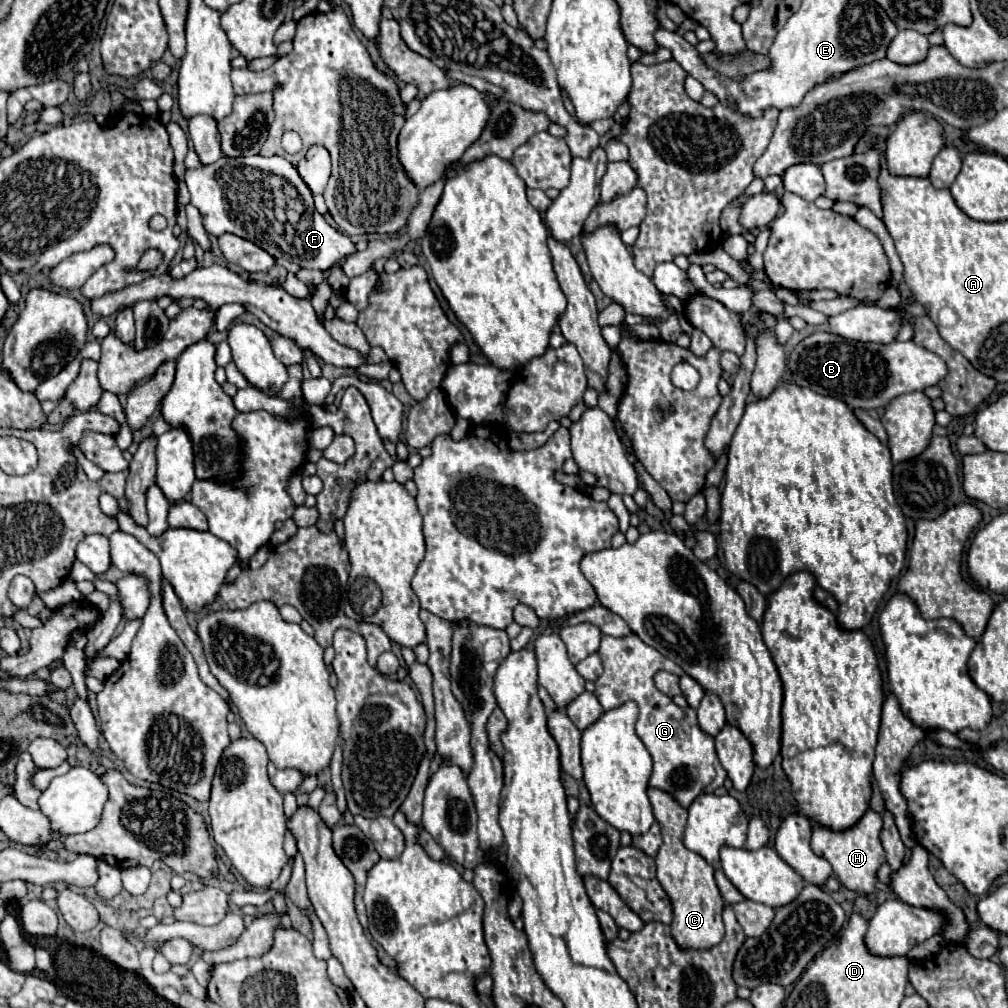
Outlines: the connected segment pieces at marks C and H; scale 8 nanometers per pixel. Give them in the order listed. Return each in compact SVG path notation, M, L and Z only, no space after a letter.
M648 787L648 797L664 837L664 843L656 855L656 867L658 867L658 881L662 889L668 893L672 901L672 909L674 909L674 919L670 925L672 937L684 949L714 947L724 937L724 923L722 923L724 899L714 879L714 867L708 861L704 861L704 857L700 857L698 853L686 849L682 843L688 811L670 793L664 793L662 789Z
M868 809L864 813L864 817L858 819L856 825L844 829L844 831L832 831L828 827L816 827L812 831L812 851L824 859L828 859L828 863L832 865L834 877L852 891L860 891L860 893L872 893L874 891L874 875L880 869L880 865L884 863L884 849L880 845L878 833L882 829L882 819L876 811Z

